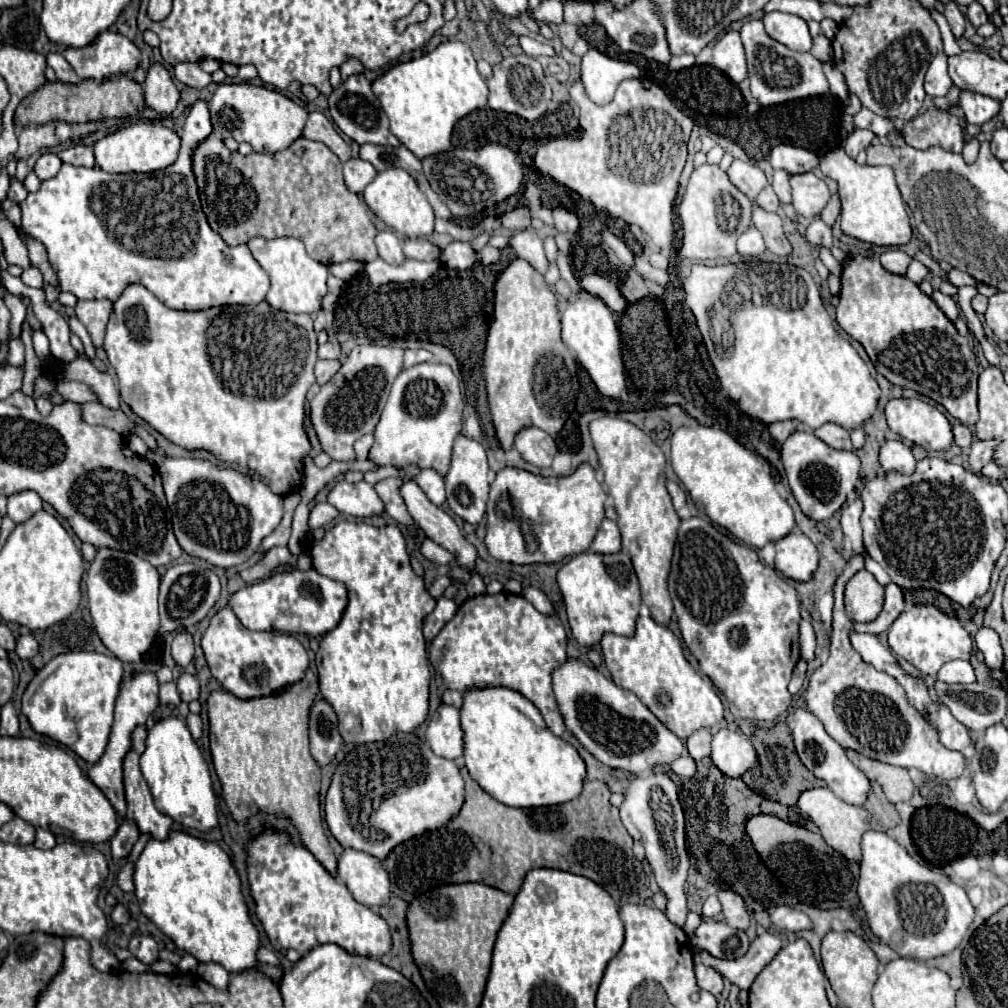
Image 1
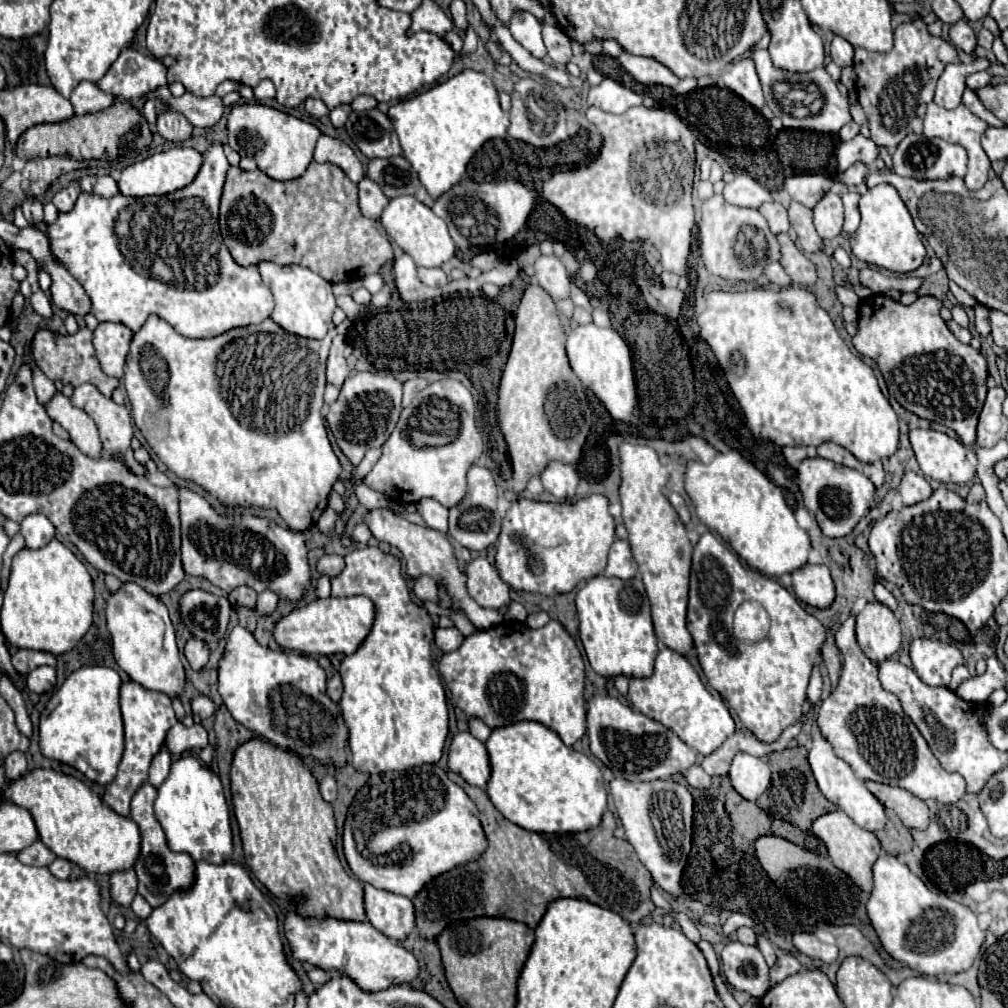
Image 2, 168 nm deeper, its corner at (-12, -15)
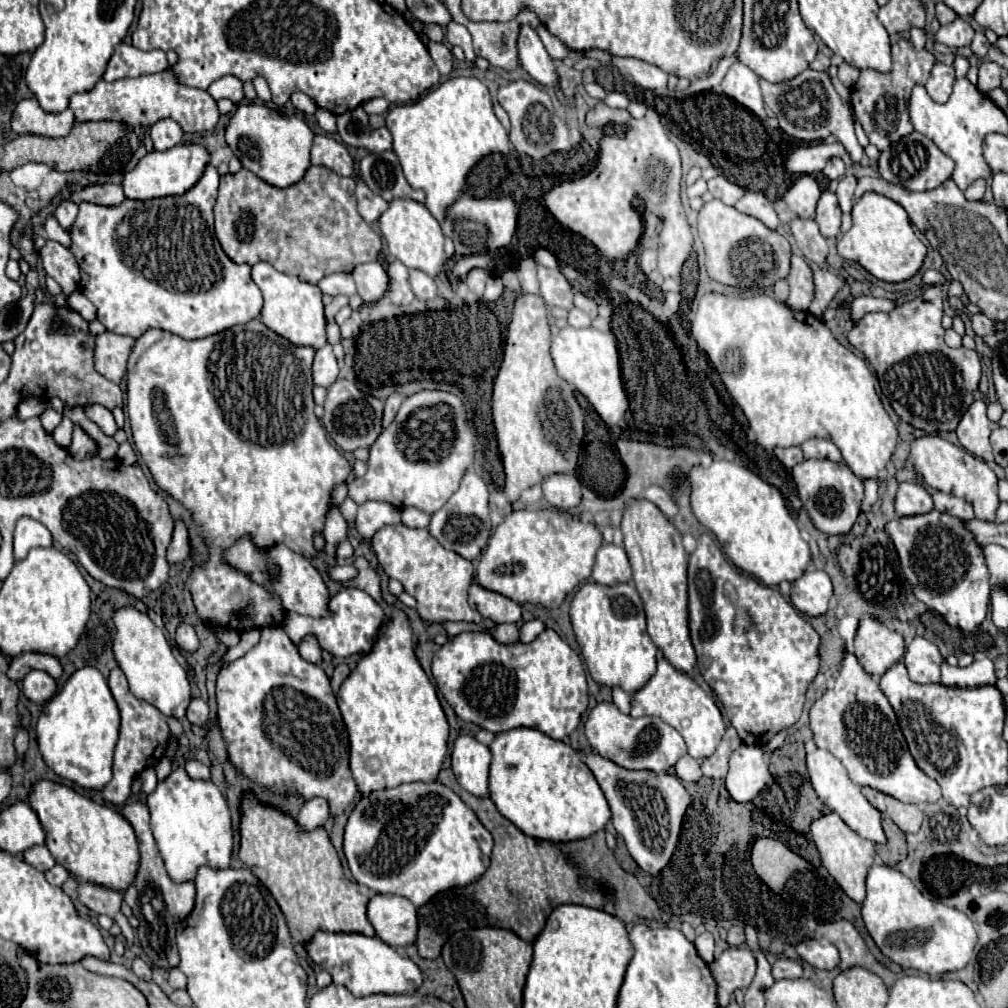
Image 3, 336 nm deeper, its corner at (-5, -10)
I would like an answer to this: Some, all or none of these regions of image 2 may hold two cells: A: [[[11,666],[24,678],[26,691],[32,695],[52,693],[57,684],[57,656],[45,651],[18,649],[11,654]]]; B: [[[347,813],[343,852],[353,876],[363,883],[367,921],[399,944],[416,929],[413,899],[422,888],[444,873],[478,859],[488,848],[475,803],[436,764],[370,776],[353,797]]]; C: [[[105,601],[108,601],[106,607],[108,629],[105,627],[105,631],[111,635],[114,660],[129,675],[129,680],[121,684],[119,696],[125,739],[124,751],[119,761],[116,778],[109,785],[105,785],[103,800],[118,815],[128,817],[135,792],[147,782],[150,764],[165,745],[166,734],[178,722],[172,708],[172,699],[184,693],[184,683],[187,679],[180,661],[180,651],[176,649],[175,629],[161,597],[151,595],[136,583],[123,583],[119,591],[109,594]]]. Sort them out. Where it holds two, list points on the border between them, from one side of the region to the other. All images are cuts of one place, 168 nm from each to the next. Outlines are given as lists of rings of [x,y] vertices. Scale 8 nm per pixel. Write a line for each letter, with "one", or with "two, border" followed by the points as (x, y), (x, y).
A: two, border (55, 668), (45, 664), (35, 667), (24, 679)
B: two, border (363, 884), (369, 883), (377, 888), (402, 894), (412, 900)
C: two, border (129, 680), (137, 682), (148, 690), (161, 692), (171, 700)

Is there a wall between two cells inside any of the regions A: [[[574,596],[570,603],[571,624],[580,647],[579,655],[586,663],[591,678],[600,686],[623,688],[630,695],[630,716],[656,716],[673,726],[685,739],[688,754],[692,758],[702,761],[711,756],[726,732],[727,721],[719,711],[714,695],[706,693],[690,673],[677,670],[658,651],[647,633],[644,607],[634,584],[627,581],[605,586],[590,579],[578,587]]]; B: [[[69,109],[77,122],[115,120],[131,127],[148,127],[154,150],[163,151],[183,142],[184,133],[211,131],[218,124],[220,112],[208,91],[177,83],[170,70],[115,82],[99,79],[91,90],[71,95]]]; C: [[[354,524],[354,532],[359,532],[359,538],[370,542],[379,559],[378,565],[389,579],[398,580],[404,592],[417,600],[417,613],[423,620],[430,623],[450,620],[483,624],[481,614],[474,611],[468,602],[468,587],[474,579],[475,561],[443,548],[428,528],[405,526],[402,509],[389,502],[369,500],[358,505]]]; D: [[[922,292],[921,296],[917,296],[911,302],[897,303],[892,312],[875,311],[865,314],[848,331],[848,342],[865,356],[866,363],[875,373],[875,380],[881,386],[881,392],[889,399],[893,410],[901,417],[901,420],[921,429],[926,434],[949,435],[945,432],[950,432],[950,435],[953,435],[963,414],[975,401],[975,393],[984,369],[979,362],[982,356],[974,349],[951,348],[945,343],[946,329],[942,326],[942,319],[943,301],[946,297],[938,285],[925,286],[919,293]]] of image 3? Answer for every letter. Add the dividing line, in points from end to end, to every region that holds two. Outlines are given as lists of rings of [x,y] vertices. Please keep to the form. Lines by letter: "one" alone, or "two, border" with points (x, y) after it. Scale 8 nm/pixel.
A: two, border (659, 652), (655, 656), (654, 672), (630, 695)
B: two, border (148, 127), (158, 119), (170, 116), (184, 132)
C: two, border (401, 523), (383, 525), (369, 538), (369, 541)
D: one

